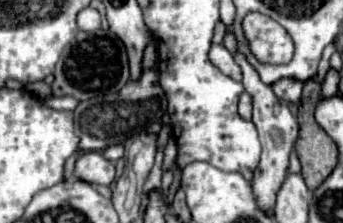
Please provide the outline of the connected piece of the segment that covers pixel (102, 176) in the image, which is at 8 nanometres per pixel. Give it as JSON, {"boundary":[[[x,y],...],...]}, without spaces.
{"boundary":[[[91,151],[76,160],[74,176],[92,185],[110,185],[116,178],[116,168],[106,160],[102,152]]]}

